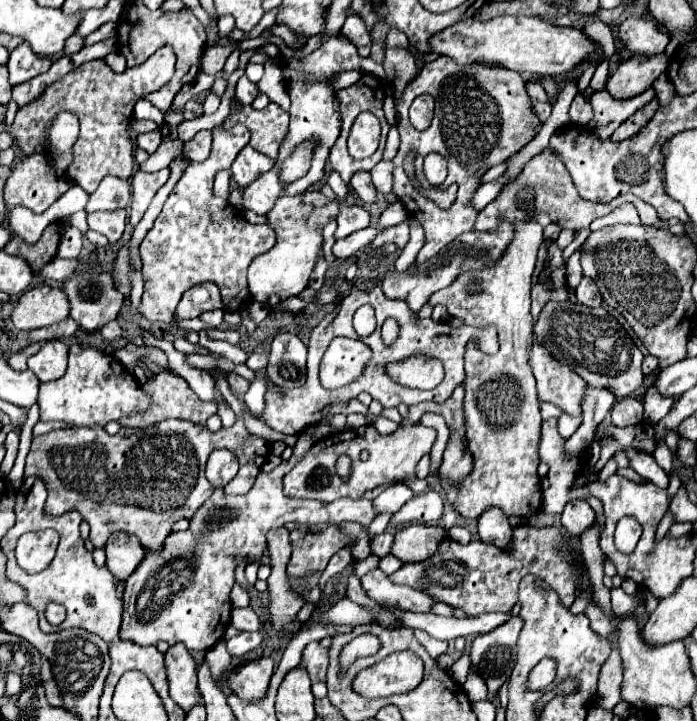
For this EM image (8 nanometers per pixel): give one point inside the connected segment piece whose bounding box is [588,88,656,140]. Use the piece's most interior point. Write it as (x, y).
(609, 113)

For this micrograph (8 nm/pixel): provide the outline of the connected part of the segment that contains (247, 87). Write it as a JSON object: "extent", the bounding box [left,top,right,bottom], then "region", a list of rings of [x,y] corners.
{"extent":[236,76,258,106],"region":[[[246,76],[240,78],[238,86],[236,86],[236,102],[238,106],[246,106],[252,104],[252,100],[258,96],[258,88],[254,82],[250,82]]]}

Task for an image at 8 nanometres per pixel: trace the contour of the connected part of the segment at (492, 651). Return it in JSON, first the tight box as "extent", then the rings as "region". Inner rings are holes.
{"extent":[472,616,524,698],"region":[[[520,616],[502,624],[494,632],[478,636],[472,642],[472,664],[486,678],[490,698],[504,686],[512,668],[516,666],[516,640],[524,622]],[[508,652],[510,652],[510,672],[508,672]]]}

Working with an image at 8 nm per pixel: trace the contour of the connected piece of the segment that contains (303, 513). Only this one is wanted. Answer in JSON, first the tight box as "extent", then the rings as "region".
{"extent":[120,434,378,652],"region":[[[300,434],[293,455],[288,462],[282,462],[276,470],[270,474],[260,472],[260,476],[254,482],[254,488],[244,496],[228,496],[222,490],[216,490],[190,518],[190,528],[184,532],[172,532],[168,540],[164,542],[164,548],[160,552],[146,552],[144,560],[140,562],[140,568],[132,572],[132,576],[126,580],[126,592],[124,592],[124,622],[120,636],[126,640],[132,640],[136,644],[158,644],[160,640],[172,644],[186,644],[190,652],[210,650],[226,632],[230,624],[230,590],[234,584],[234,570],[242,562],[242,558],[248,558],[252,562],[258,562],[266,550],[266,532],[270,528],[278,528],[286,523],[295,524],[342,524],[342,522],[356,522],[362,528],[368,528],[370,522],[378,516],[370,500],[348,500],[340,498],[332,504],[324,504],[318,500],[292,500],[283,494],[282,478],[284,472],[291,470],[302,456],[311,448],[313,440],[309,434]]]}

